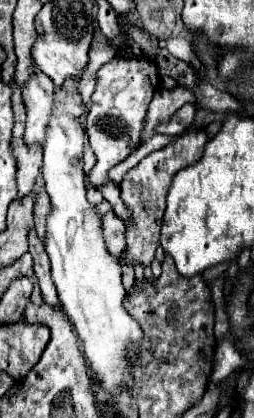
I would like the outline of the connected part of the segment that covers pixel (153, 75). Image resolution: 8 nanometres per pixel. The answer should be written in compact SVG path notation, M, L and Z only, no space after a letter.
M116 56L98 70L96 78L96 90L92 94L92 102L86 116L86 134L96 154L96 164L88 172L88 182L92 186L104 186L110 182L110 168L122 162L134 150L134 144L138 144L142 116L146 116L146 108L160 84L160 76L156 64L152 64L150 60L146 62L144 58Z

